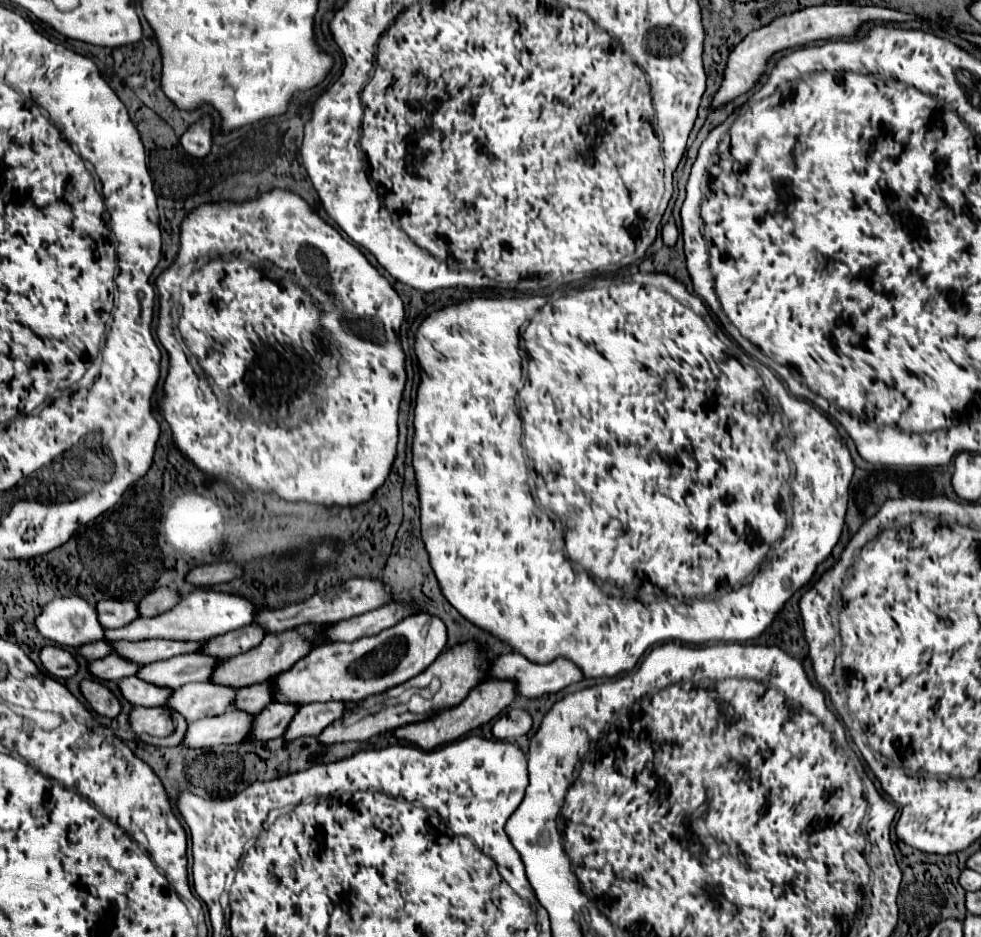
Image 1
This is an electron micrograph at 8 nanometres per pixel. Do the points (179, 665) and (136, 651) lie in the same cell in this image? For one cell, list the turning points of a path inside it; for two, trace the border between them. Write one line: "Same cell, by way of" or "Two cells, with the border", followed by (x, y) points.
Two cells, with the border (142, 666), (145, 666), (146, 664), (151, 664), (152, 662), (169, 660), (174, 656), (202, 652)

